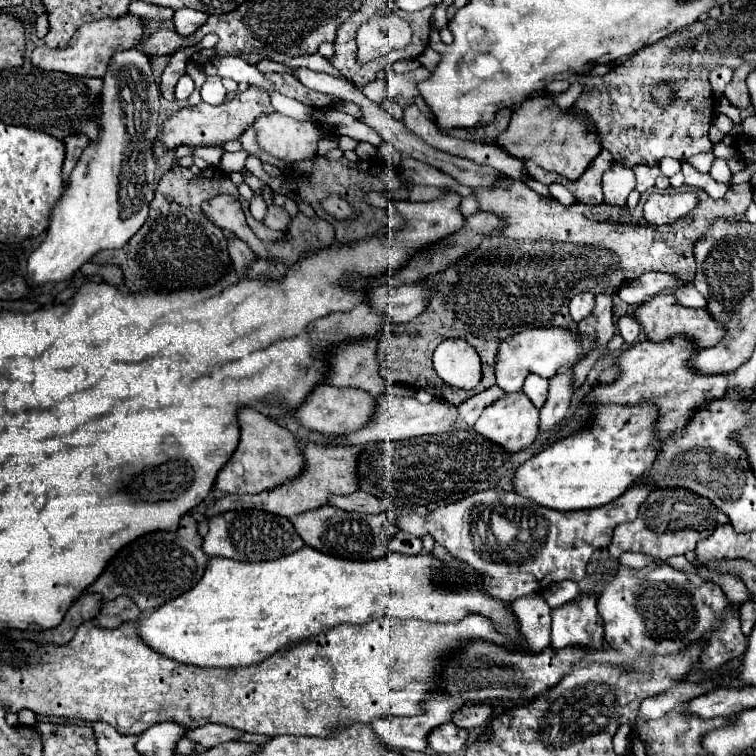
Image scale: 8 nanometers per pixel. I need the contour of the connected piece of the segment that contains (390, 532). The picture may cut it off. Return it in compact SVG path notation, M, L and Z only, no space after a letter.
M320 506L318 510L298 514L294 520L294 530L298 530L306 546L318 552L324 552L342 560L360 560L360 562L384 558L390 552L388 542L398 532L398 528L394 526L392 518L386 512L360 514L360 512L346 512L334 506Z

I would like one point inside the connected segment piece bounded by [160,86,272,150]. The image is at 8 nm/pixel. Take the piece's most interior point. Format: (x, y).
(203, 125)

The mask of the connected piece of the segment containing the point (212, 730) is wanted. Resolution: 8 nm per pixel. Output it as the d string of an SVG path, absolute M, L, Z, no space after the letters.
M208 724L208 726L200 726L200 728L190 728L184 732L186 738L194 740L200 748L210 748L228 740L238 740L240 732L228 726L218 726L218 724Z

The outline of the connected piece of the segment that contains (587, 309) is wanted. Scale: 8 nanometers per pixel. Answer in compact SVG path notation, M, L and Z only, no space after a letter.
M582 292L582 294L576 294L570 302L570 314L576 322L584 320L586 316L592 314L596 306L596 300L594 300L594 292Z

